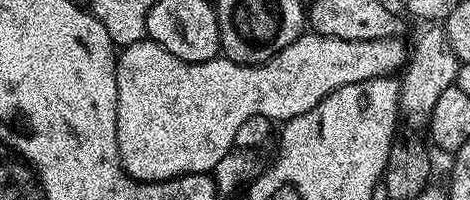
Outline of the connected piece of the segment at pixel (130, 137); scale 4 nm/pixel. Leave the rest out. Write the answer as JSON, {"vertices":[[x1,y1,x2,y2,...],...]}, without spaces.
{"vertices":[[310,31,304,32,302,37,298,37,289,47,285,47,277,55,273,55,265,63,260,65,238,65,236,61,228,61,226,57,220,55,214,57,212,61,182,61,177,59,169,51,165,51,163,45,157,44,150,39,144,39,132,45,122,46,118,54,115,66,117,67,117,147,119,148,119,158,123,164,123,171,126,176,141,181,161,181,167,182,171,177,180,177,190,173,211,173,217,167,217,163,225,158,225,155,236,148,235,132,245,119,250,117,268,117,273,123,286,123,297,115,317,107,321,99,325,99,333,91,337,91,346,85,360,85,362,81,368,81,374,77,386,77,395,75,406,66,409,56,408,46,403,46,404,42,397,37,389,39,369,39,368,41,354,41,353,39,333,39,323,37,319,33]]}

